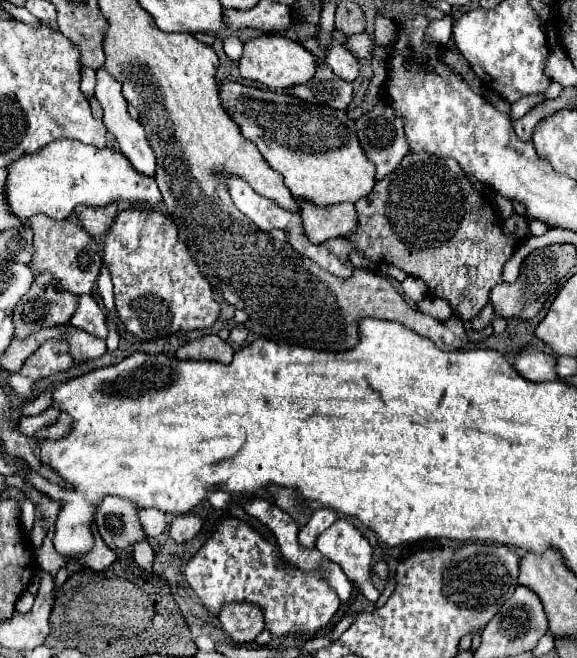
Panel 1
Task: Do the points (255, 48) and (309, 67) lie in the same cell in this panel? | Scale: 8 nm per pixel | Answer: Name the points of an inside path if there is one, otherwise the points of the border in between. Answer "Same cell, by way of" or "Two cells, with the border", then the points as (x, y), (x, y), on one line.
Same cell, by way of (265, 57), (291, 63)

